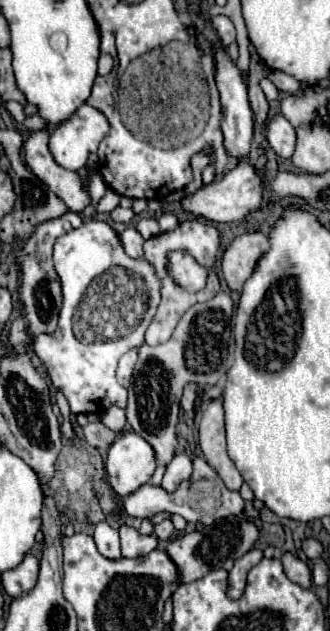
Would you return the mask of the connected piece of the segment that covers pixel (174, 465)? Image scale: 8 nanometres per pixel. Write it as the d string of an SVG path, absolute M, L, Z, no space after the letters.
M174 454L172 462L166 466L166 474L162 480L162 488L174 492L182 480L188 480L192 474L192 460L186 454Z

